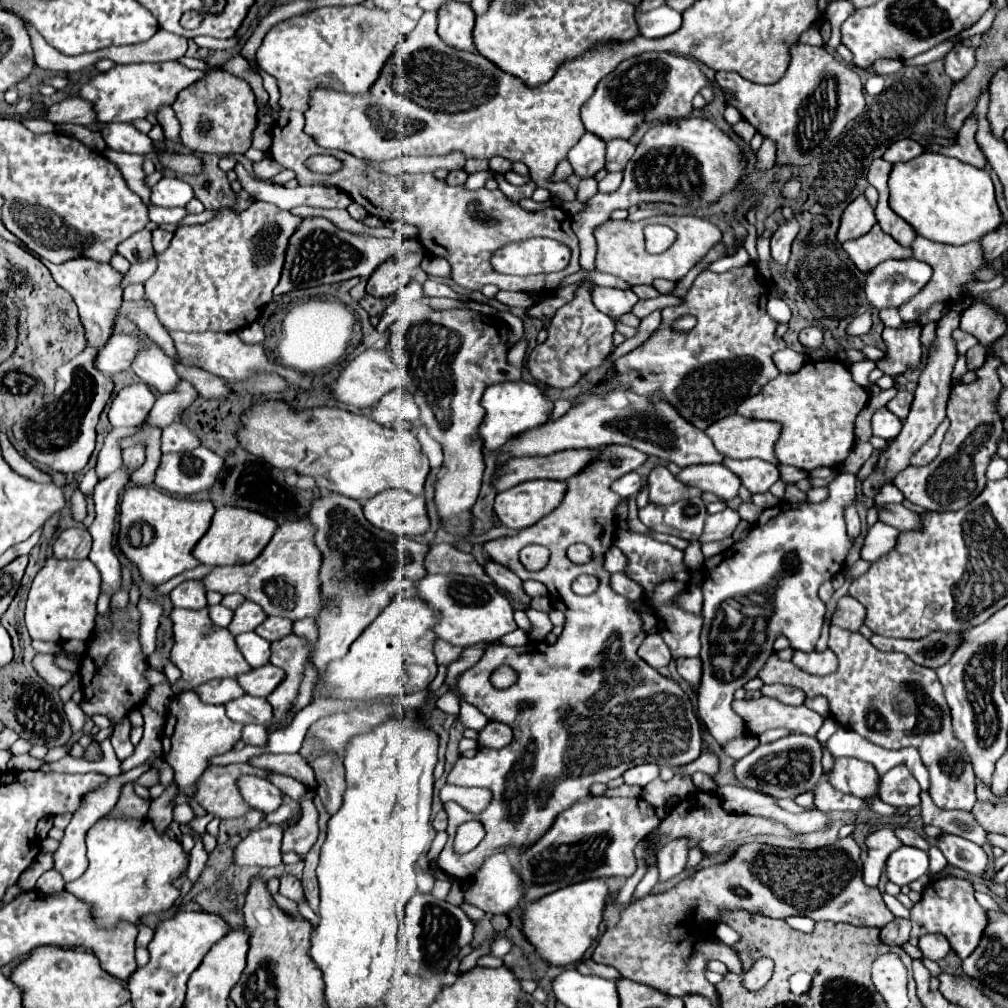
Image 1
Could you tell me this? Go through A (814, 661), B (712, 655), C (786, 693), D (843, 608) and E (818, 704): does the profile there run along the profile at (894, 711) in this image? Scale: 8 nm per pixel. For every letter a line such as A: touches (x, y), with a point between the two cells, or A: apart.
A: touches (817, 674)
B: touches (764, 663)
C: touches (789, 685)
D: touches (843, 628)
E: touches (823, 697)

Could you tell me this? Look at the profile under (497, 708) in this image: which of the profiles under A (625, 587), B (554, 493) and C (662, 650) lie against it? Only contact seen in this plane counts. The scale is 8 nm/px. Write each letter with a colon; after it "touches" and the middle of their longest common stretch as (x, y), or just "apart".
A: touches (619, 593)
B: touches (550, 511)
C: touches (641, 657)

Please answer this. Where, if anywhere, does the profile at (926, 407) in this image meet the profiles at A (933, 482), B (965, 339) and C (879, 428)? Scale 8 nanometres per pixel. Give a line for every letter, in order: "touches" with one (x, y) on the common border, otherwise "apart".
A: touches (946, 403)
B: touches (955, 340)
C: touches (899, 432)

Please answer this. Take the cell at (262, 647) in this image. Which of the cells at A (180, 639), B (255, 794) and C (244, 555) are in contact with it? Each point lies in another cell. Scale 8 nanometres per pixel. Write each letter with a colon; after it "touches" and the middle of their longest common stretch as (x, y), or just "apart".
A: touches (241, 653)
B: apart
C: apart

